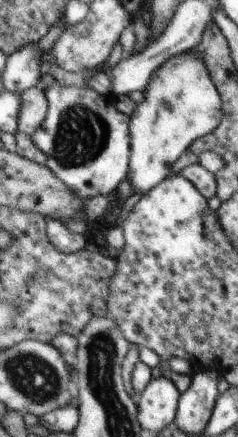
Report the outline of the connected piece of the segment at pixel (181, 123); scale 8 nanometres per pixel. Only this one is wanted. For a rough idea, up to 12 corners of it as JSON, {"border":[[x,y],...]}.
{"border":[[193,51],[152,75],[129,117],[128,179],[147,193],[222,118]]}

